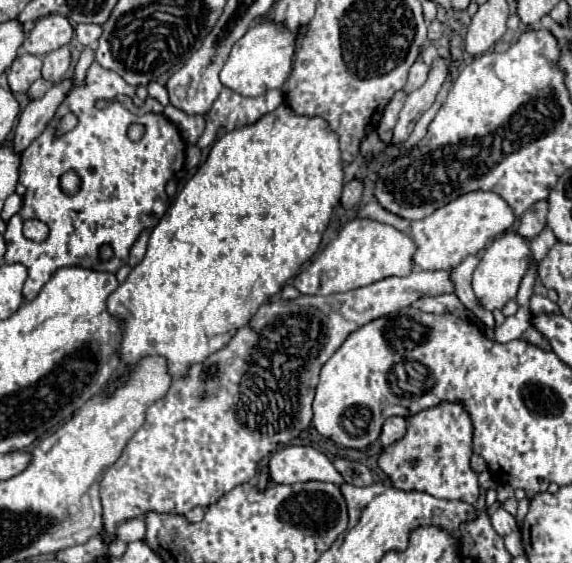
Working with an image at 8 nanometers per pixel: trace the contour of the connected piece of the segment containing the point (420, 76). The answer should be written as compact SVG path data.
M417 59L417 61L413 63L413 67L409 69L409 79L407 79L405 91L407 91L407 93L411 93L411 91L419 89L419 87L427 81L429 71L431 71L431 67L429 67L429 65L425 65L425 63L423 63L423 59Z

